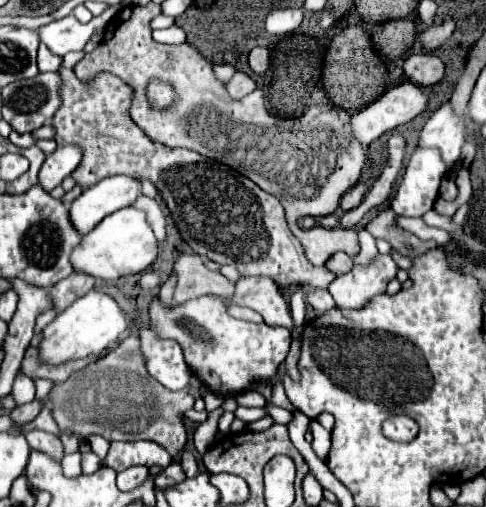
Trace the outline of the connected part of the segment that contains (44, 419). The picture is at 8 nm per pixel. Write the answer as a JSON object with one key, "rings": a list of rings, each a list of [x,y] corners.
{"rings":[[[44,406],[38,417],[29,424],[19,428],[23,433],[27,433],[33,429],[42,429],[54,432],[59,437],[59,428],[54,421],[50,411]]]}

